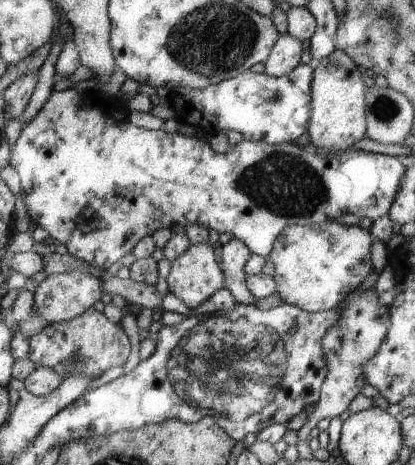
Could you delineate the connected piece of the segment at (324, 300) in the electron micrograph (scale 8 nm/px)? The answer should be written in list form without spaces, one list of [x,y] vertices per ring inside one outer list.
[[[328,220],[321,224],[286,227],[268,257],[275,268],[279,297],[283,303],[310,313],[338,308],[375,270],[372,245],[374,236],[360,225],[346,226],[336,220]]]

